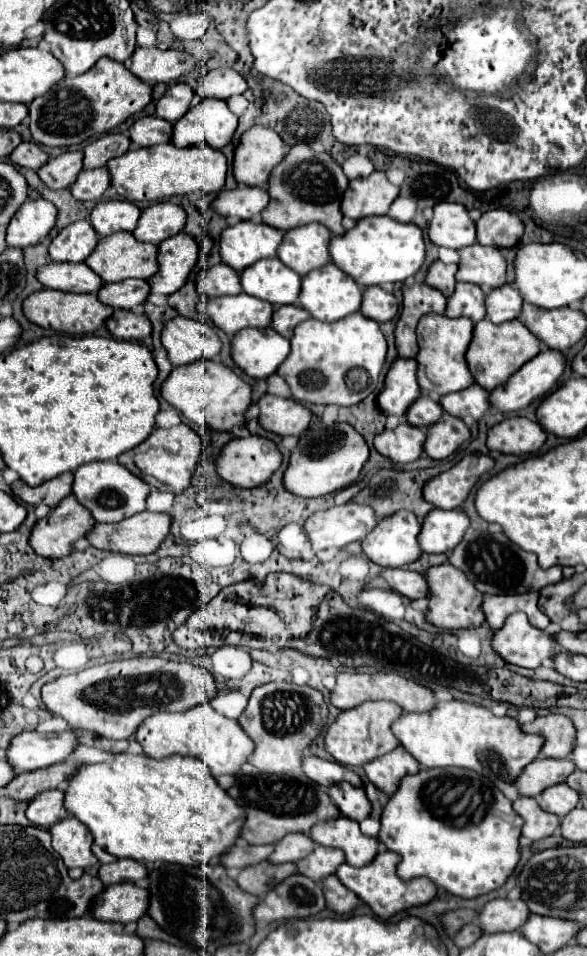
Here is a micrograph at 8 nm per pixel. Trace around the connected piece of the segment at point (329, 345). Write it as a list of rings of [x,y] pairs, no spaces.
[[[353,312],[337,322],[319,322],[315,318],[303,320],[291,338],[291,352],[277,368],[277,374],[289,384],[291,396],[303,404],[337,404],[353,406],[367,398],[379,380],[385,364],[387,340],[379,324]]]

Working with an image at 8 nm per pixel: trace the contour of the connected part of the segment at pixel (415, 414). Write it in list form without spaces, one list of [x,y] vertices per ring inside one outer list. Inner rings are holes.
[[[419,396],[411,404],[411,408],[407,408],[405,418],[407,418],[409,424],[413,424],[417,428],[427,428],[427,426],[435,424],[435,420],[439,420],[441,412],[443,410],[435,400],[431,400],[429,396]]]

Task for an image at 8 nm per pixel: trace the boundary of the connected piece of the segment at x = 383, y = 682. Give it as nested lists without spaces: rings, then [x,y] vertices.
[[[341,672],[337,674],[337,686],[331,692],[331,702],[341,708],[341,710],[349,710],[355,708],[363,702],[369,700],[391,700],[395,704],[399,704],[405,712],[429,712],[435,708],[435,696],[433,690],[415,682],[415,680],[407,680],[399,674],[349,674],[349,672]]]

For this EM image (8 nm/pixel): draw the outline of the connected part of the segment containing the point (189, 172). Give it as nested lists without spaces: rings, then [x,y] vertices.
[[[167,142],[149,148],[129,150],[123,156],[109,160],[107,170],[111,176],[111,186],[121,198],[129,202],[159,202],[169,196],[185,196],[193,192],[219,192],[225,184],[227,160],[221,150],[215,150],[209,144],[177,148],[175,144]]]

